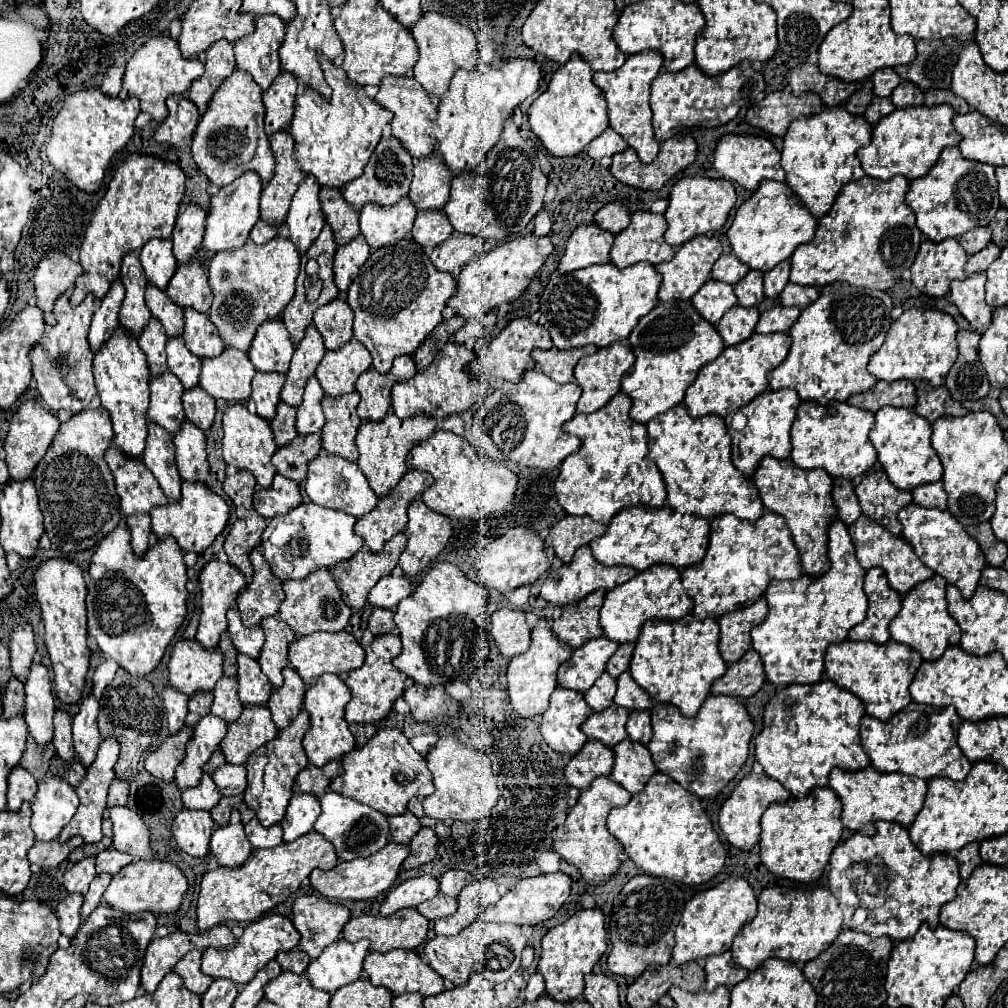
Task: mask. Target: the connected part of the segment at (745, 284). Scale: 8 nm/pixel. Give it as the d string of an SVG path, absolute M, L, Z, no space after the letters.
M749 271L747 277L743 277L739 283L733 285L735 295L739 299L739 305L743 307L755 307L763 301L763 273L761 271Z

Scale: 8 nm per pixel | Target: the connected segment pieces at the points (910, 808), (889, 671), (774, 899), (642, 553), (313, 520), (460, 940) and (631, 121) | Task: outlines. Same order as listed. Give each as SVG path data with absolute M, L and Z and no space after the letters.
M871 765L859 771L845 771L845 769L831 771L829 787L837 793L837 797L843 803L841 813L843 825L851 831L861 831L867 835L873 833L873 823L879 819L895 821L903 827L909 827L917 817L917 813L921 811L927 793L927 781L905 773L881 773L875 771Z
M843 641L843 643L833 643L827 647L825 653L825 673L831 681L841 685L843 689L851 691L857 695L865 709L867 715L887 721L891 715L901 711L909 701L909 683L913 681L917 669L921 665L921 655L903 645L889 641L887 645L875 645L871 641Z
M769 887L759 895L759 911L733 939L731 953L745 969L757 969L769 957L805 963L827 949L843 927L837 899L829 887Z
M639 505L621 509L607 525L607 531L593 543L589 543L589 547L595 559L603 565L629 565L635 571L643 571L655 563L667 563L677 569L689 567L691 563L697 563L705 555L707 543L709 543L709 521L705 517L685 515L673 511L669 505L665 507Z
M301 503L289 513L269 519L267 529L261 537L263 557L275 577L303 579L319 567L331 567L339 561L349 559L363 547L363 539L353 529L355 521L357 519L347 513L327 509L315 503Z
M475 919L469 927L465 927L455 937L435 935L425 943L425 955L429 965L453 985L463 985L469 975L477 969L509 969L515 971L521 961L521 951L525 947L525 937L517 925L509 923L489 923L483 919Z
M641 51L639 55L627 57L625 65L619 67L617 71L599 71L593 73L593 81L601 91L605 93L607 99L607 109L609 109L609 125L615 129L619 135L625 137L627 145L633 147L643 163L651 163L659 151L659 143L653 135L653 125L651 125L651 107L649 107L649 87L657 73L663 67L663 55L659 51Z

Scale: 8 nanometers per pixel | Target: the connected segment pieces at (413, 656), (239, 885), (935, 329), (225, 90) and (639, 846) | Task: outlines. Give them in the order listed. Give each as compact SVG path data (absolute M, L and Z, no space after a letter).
M445 561L433 565L411 597L399 601L395 609L403 649L393 659L393 665L425 687L455 679L469 681L469 675L485 663L485 601L487 591L465 577L457 565Z
M309 831L303 837L291 843L281 843L273 849L253 849L243 867L217 867L203 875L197 899L197 925L199 929L211 929L223 921L257 921L263 913L295 893L315 867L327 871L333 869L335 863L335 847L317 831Z
M909 309L891 323L885 343L869 359L869 371L883 381L929 381L939 387L957 359L957 323L951 315L935 309Z
M235 69L207 103L207 111L203 113L191 141L191 155L209 181L225 187L249 169L257 171L263 177L263 183L271 179L275 157L263 129L263 117L265 109L261 103L261 87L247 71Z
M659 771L627 805L615 807L609 813L607 829L639 869L657 877L675 879L685 885L701 885L711 881L725 863L723 843L701 807L701 799Z

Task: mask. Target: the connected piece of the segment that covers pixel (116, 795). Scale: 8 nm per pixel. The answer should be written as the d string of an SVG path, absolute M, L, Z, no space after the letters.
M115 777L111 787L109 787L109 795L107 795L107 805L125 805L127 803L127 791L129 791L129 783Z

